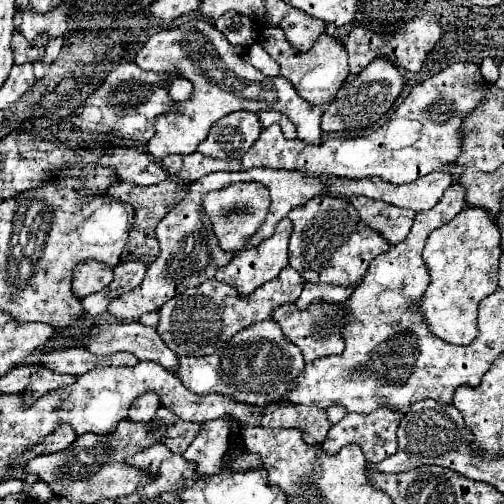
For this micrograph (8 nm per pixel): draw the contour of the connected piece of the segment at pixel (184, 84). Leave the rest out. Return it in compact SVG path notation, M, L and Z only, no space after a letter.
M172 79L172 81L168 81L166 83L166 91L168 91L168 95L174 99L174 101L180 101L180 99L186 99L186 97L190 97L190 93L192 93L192 83L188 83L186 79Z

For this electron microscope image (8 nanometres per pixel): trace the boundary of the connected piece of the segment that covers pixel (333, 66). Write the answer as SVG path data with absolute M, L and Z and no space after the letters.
M274 27L262 29L258 43L280 65L280 75L286 77L294 85L298 95L312 105L330 105L330 101L334 101L334 97L336 97L336 91L342 87L344 79L348 77L348 57L344 53L342 45L338 45L338 41L330 35L322 35L316 41L314 49L310 49L306 53L294 53L294 49L290 49L282 29L274 29Z

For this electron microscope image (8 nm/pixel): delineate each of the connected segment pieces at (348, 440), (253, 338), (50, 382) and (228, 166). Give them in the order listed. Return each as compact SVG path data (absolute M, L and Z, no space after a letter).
M378 409L378 413L370 413L370 415L356 415L356 413L348 413L338 425L330 427L328 435L326 435L326 441L322 443L324 451L328 455L336 455L342 447L346 445L358 445L362 447L366 459L370 463L378 463L390 455L394 455L398 451L398 439L396 439L396 429L402 421L402 413L398 411L392 411L392 409Z
M270 319L242 329L212 355L178 355L178 361L180 365L174 373L192 393L222 393L240 403L266 407L272 405L270 401L276 401L278 397L282 397L282 393L290 391L290 385L294 385L294 377L298 377L298 373L302 373L304 369L300 349L296 345L290 345L290 341L282 337L282 329L278 329L278 325L274 325L274 321Z
M40 369L36 373L32 373L30 377L30 385L24 389L22 393L22 401L26 407L30 407L38 397L50 393L50 391L56 391L56 389L62 389L66 385L72 385L76 381L76 377L70 377L70 375L60 375L60 373L54 373L50 369Z
M456 63L456 65L446 67L438 75L432 75L430 79L414 85L410 95L396 109L396 119L390 119L386 125L382 125L368 137L358 137L358 139L336 137L336 139L324 141L318 147L312 147L298 139L292 139L292 141L284 139L280 125L274 123L274 125L262 129L260 137L256 139L256 143L250 150L242 157L233 159L240 161L222 161L222 159L210 159L202 153L192 153L192 155L170 155L170 157L166 157L166 161L162 161L162 165L170 175L178 175L182 181L194 181L194 179L204 177L214 171L244 171L252 169L252 167L272 167L272 169L292 169L292 171L318 173L318 175L330 173L330 175L348 177L348 179L364 179L364 177L378 175L390 183L410 183L422 175L428 175L430 171L436 171L442 167L448 171L452 167L454 157L458 157L458 145L462 143L462 137L458 137L458 129L460 129L466 113L470 113L470 109L474 109L474 105L478 105L478 101L482 101L482 93L486 93L486 81L480 73L480 67L474 63Z

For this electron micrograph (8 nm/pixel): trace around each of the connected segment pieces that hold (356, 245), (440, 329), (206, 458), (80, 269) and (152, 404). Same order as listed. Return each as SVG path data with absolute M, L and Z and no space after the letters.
M312 197L288 215L294 223L290 237L290 265L312 283L358 285L374 257L386 253L390 243L358 219L356 209L344 197Z
M466 207L450 223L430 233L424 247L424 265L430 273L430 285L418 301L420 315L426 319L430 333L452 345L470 345L478 337L478 303L498 289L498 259L500 259L500 231L490 221L490 215L478 207Z
M224 415L214 421L206 421L200 425L198 437L184 451L188 461L196 463L200 475L214 475L222 467L222 457L228 451L228 433L232 425L232 415Z
M84 261L74 267L74 281L72 281L72 291L78 297L86 297L90 293L102 291L110 281L114 279L114 269L100 263L100 261Z
M146 393L142 395L138 401L132 403L130 411L128 411L128 421L134 421L134 423L148 423L156 409L158 409L158 399L154 397L154 393Z

